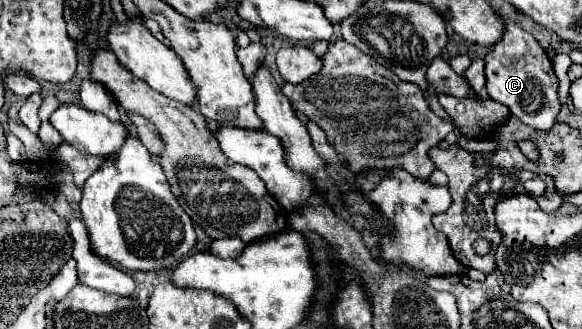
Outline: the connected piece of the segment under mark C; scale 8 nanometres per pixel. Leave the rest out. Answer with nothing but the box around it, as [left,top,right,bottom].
[485,18,561,130]

